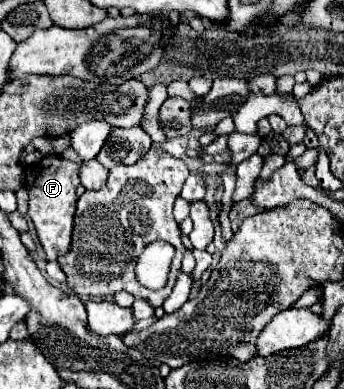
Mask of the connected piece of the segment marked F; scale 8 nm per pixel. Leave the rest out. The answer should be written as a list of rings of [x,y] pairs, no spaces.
[[[59,156],[43,158],[39,172],[27,170],[27,190],[29,190],[29,218],[37,228],[39,242],[47,254],[47,260],[57,260],[57,256],[69,252],[71,234],[73,234],[73,214],[77,204],[77,186],[79,186],[79,164],[63,160]]]

